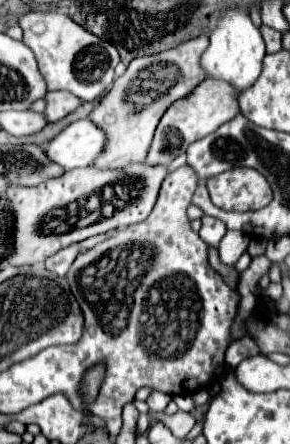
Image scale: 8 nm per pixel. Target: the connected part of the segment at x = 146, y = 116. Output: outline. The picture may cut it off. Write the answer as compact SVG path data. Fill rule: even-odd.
M199 35L195 39L183 41L181 45L147 55L147 57L137 57L129 63L127 71L123 77L115 79L111 91L101 99L101 103L91 111L89 119L97 123L105 133L109 133L111 141L109 147L105 149L107 153L97 159L97 167L125 167L133 161L145 161L147 151L153 141L153 133L163 117L163 113L177 101L189 95L203 79L205 71L199 63L201 53L207 49L209 37ZM181 73L181 77L179 77Z

